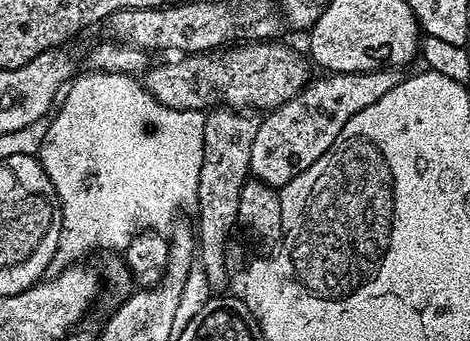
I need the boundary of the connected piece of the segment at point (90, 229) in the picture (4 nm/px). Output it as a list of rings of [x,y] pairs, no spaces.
[[[80,74],[68,86],[60,107],[59,113],[50,120],[47,137],[39,152],[39,162],[55,185],[61,207],[59,245],[48,263],[48,278],[76,264],[80,255],[89,249],[99,247],[102,251],[119,253],[129,246],[137,233],[170,230],[179,209],[196,200],[203,161],[205,115],[201,111],[171,109],[155,101],[134,76]]]

